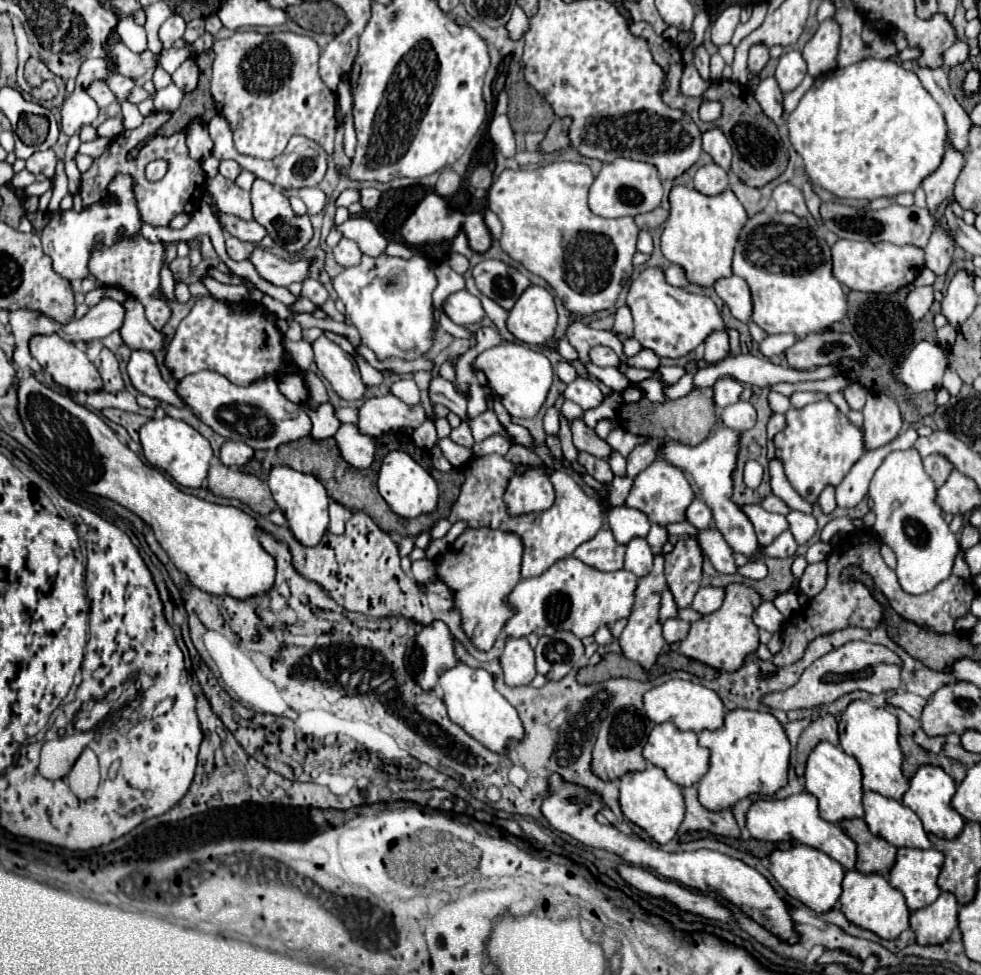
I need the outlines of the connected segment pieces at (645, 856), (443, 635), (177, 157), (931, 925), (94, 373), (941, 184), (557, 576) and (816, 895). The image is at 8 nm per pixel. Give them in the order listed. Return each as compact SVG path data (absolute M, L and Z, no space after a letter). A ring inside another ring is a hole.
M552 774L548 778L548 794L542 802L542 814L556 830L576 838L578 842L582 842L586 846L594 846L594 848L602 848L606 852L618 854L622 860L626 860L634 866L656 870L664 878L674 880L686 888L694 888L704 894L716 894L722 900L726 900L726 902L734 904L736 908L740 908L742 912L746 912L756 922L764 924L778 938L782 938L790 944L798 942L798 934L794 930L786 902L776 894L776 890L768 884L768 880L760 872L756 872L748 864L744 864L736 858L730 858L726 854L720 854L716 850L664 852L664 850L660 850L658 844L644 840L644 838L636 838L632 834L624 834L614 824L600 824L596 820L596 814L602 808L604 808L604 800L600 798L600 794L596 794L580 784L564 782L564 778L560 778L560 774Z
M440 620L422 626L406 644L404 664L410 678L422 690L432 690L440 674L458 664L448 626Z
M154 112L144 118L144 124L134 130L124 130L118 136L112 138L108 150L94 160L88 172L82 174L80 184L80 196L86 206L102 202L108 196L108 182L116 174L128 174L134 180L134 194L136 194L136 206L144 222L152 226L168 226L168 222L176 214L190 214L198 206L206 182L206 174L202 170L202 164L196 162L186 146L184 132L176 132L172 136L158 136L158 128L168 120L168 112ZM152 160L166 160L168 172L162 180L148 182L144 176L146 166Z
M942 892L936 902L910 914L910 928L918 944L942 944L958 928L958 902L950 892Z
M58 334L34 336L30 352L52 380L70 392L96 392L102 390L102 378L88 356L72 342L62 340Z
M946 140L946 152L944 152L942 164L922 182L922 190L926 192L926 202L930 212L936 212L938 204L950 198L962 166L964 166L964 152L956 150L952 142Z
M568 556L550 566L544 574L520 580L520 584L508 596L508 602L516 608L516 614L508 620L504 632L508 636L522 638L532 632L544 636L558 630L570 630L578 638L588 638L600 626L608 626L630 616L636 586L638 576L628 570L600 572L578 558Z
M798 844L790 850L774 850L770 854L770 872L776 878L776 882L796 900L806 904L816 914L832 910L832 906L838 902L842 894L842 880L844 880L844 866L824 854L822 850Z

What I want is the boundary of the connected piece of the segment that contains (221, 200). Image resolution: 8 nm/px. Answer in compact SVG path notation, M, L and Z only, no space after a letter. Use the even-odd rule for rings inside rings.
M218 174L206 182L206 190L212 192L222 214L232 214L242 220L252 220L250 194L240 186L236 186L232 180Z

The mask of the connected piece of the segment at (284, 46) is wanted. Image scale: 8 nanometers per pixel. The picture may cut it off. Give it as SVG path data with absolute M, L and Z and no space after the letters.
M252 30L236 32L226 40L214 42L214 72L212 72L212 96L218 112L230 122L234 132L234 146L240 154L254 158L276 158L284 152L288 140L294 134L302 134L318 142L328 154L334 150L334 130L336 120L336 96L326 88L318 74L318 56L320 48L310 36L298 36L292 32L272 32L258 34Z

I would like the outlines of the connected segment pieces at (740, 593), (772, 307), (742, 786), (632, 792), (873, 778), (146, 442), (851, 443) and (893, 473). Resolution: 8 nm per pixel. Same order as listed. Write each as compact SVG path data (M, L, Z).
M728 584L724 588L724 602L720 610L692 622L690 634L682 642L670 644L670 648L692 660L704 662L716 670L726 670L726 672L738 670L744 658L756 652L758 648L758 628L752 622L752 612L760 602L762 602L762 596L754 588L746 584Z
M780 212L752 216L740 232L732 272L748 282L752 292L752 320L766 334L792 332L802 340L846 316L846 296L842 284L832 274L830 246L818 226L806 218Z
M736 708L726 712L724 724L718 730L702 730L698 734L698 744L710 750L710 770L698 784L698 798L700 804L708 810L724 810L732 808L738 800L750 794L764 794L772 796L776 790L786 786L788 782L788 766L790 766L790 742L782 728L782 724L770 712L746 710Z
M648 766L642 772L628 772L620 778L620 806L624 816L644 828L658 844L670 842L684 820L682 788L676 786L658 766Z
M854 700L842 712L838 722L840 746L842 750L856 758L862 768L862 786L864 790L878 792L882 796L902 800L904 792L908 790L908 780L904 778L902 766L902 752L898 746L898 720L884 708L876 708L870 702Z
M170 416L150 418L140 430L140 442L144 448L146 460L170 474L178 484L186 488L200 488L208 474L208 464L212 460L212 446L210 442L192 426L182 420L174 420Z
M820 400L800 410L790 408L786 412L786 420L786 428L774 438L776 456L782 458L784 472L792 488L804 500L814 504L828 484L838 486L854 462L862 458L864 436L862 430L854 426L830 400Z
M916 448L890 452L870 482L870 498L874 500L874 532L888 544L898 558L896 576L900 586L910 594L924 594L952 574L954 560L960 552L956 536L950 532L936 504L936 486L922 468Z

